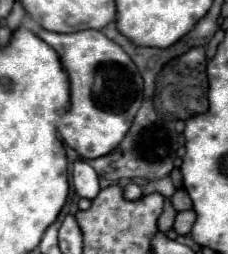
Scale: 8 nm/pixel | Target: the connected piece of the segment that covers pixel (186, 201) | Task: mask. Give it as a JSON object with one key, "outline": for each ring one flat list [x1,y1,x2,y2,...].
{"outline":[[178,190,172,198,172,204,176,210,190,210,192,208,192,202,190,202,190,196,186,194,186,190]]}

